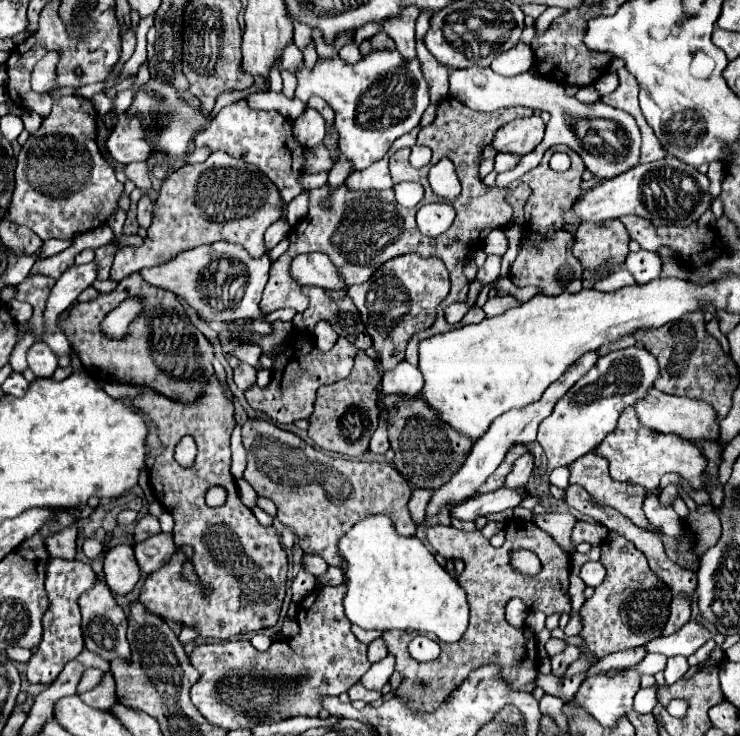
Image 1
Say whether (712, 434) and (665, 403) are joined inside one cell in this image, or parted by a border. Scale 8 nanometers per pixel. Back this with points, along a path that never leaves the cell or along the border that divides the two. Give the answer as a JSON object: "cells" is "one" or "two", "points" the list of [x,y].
{"cells":"one","points":[[684,420]]}

